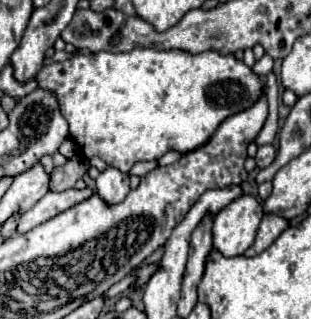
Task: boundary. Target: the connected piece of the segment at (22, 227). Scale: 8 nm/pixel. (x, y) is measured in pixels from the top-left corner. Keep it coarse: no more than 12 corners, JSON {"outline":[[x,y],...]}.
{"outline":[[92,188],[48,192],[22,214],[18,234],[44,224],[94,194]]}

